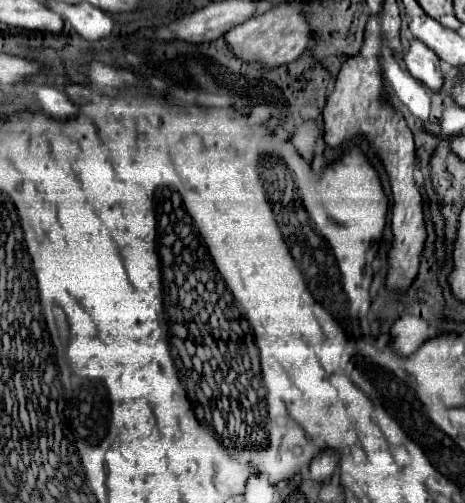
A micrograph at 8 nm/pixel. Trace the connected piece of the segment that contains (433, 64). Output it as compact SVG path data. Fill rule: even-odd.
M410 38L410 48L404 54L404 64L408 72L424 82L428 88L440 88L442 86L442 72L440 72L440 58L424 46L418 38Z

